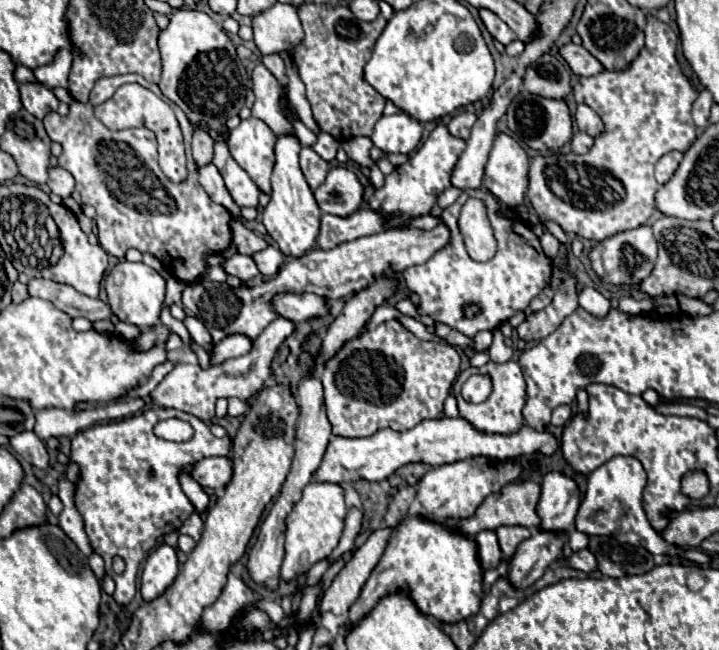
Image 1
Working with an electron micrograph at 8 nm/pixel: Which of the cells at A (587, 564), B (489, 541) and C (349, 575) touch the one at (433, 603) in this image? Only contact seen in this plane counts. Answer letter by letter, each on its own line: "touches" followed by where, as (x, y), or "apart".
A: apart
B: touches (476, 555)
C: touches (371, 572)

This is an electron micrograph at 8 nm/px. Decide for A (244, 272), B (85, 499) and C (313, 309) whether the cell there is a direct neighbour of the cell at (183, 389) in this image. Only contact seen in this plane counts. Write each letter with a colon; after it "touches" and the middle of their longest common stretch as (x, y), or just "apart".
A: apart
B: touches (183, 411)
C: touches (288, 319)

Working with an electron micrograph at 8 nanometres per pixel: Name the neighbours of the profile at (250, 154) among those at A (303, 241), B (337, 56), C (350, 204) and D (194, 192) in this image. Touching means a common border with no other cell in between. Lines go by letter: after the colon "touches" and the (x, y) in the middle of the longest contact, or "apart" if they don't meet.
A: touches (273, 165)
B: apart
C: apart
D: apart

